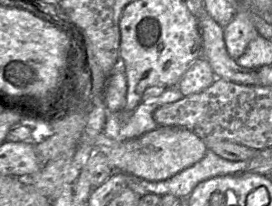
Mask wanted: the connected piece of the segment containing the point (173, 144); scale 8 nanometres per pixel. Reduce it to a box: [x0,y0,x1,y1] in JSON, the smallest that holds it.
[91,126,208,181]

